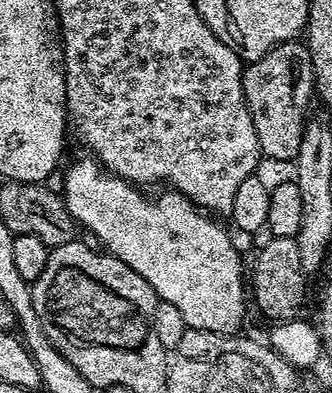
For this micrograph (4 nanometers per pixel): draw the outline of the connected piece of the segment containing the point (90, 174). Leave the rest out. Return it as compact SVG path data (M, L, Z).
M83 155L80 161L75 161L68 167L67 178L63 181L63 189L61 188L61 196L67 202L67 209L76 222L82 228L84 225L112 257L133 267L133 271L137 271L137 275L141 275L141 279L145 279L145 283L153 287L161 301L173 303L173 307L181 311L187 328L204 329L220 335L238 334L243 325L245 265L239 262L239 253L227 234L228 226L223 226L219 222L222 220L208 215L185 195L174 191L163 192L167 193L150 197L147 194L150 192L104 169L90 155Z

